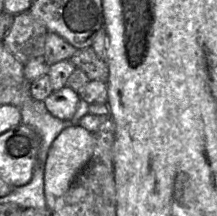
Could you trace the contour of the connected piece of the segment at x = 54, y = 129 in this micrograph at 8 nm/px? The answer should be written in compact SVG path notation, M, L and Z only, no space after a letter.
M29 99L20 108L21 123L33 129L40 138L40 148L37 155L38 165L45 165L48 151L57 136L69 122L52 116L46 109L44 102Z

